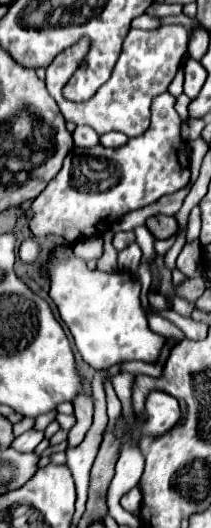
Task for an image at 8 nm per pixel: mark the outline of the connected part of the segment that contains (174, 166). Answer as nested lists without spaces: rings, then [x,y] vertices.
[[[163,92],[153,98],[149,130],[131,138],[121,148],[75,148],[67,154],[59,174],[31,204],[31,232],[37,238],[45,234],[59,234],[67,240],[83,240],[111,228],[123,214],[153,204],[165,194],[187,186],[189,152],[179,134],[183,122],[175,110],[176,98]]]

